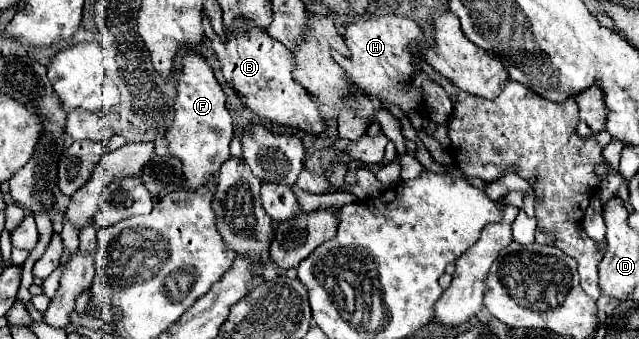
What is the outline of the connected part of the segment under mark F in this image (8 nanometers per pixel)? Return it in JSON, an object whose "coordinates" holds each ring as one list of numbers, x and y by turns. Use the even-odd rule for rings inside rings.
{"coordinates":[[188,50,182,56,182,72,176,84,176,100,174,100,174,124,172,128,166,132,166,140,168,140,168,148,170,152,182,160,184,164,184,176,186,176,186,188,200,188,206,182,212,180,212,174,216,170,220,170,222,162,228,160,228,146,230,140,234,136,234,126,232,126,232,116,226,108,226,96,222,92,222,86,218,84,216,76,214,76,214,68,206,62,206,58,202,58,202,54]]}

